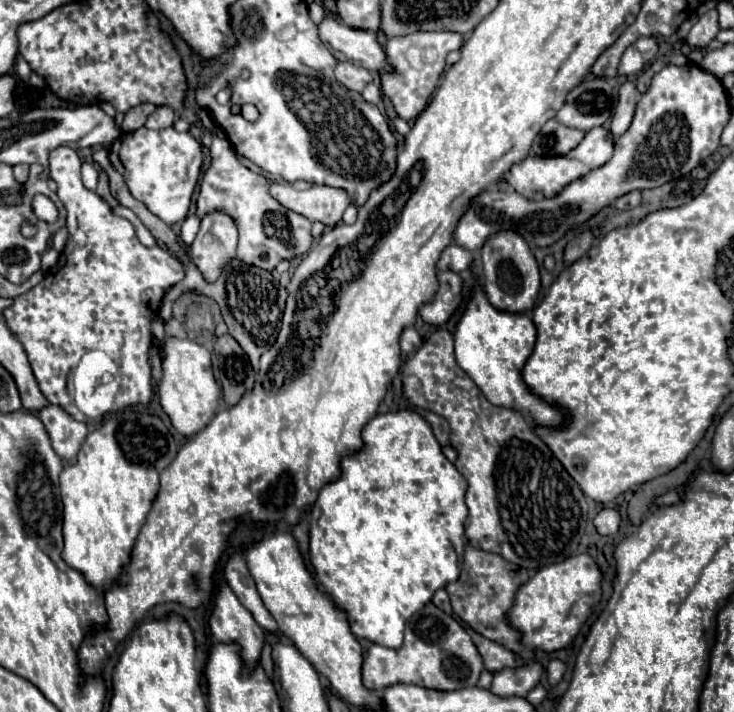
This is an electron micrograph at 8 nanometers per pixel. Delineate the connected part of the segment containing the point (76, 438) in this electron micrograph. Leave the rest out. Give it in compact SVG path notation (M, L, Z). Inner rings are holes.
M57 405L43 407L39 411L39 419L43 421L43 425L49 433L57 455L61 455L67 463L75 463L81 443L87 437L87 425L75 421Z

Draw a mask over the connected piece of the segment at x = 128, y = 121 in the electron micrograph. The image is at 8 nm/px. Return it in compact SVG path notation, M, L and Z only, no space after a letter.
M149 103L139 105L139 107L133 107L131 111L125 113L125 119L123 119L123 123L119 125L119 129L125 131L125 133L129 133L129 131L135 131L135 129L143 127L145 121L147 121L147 117L149 117L153 111L155 111L155 107L149 105Z

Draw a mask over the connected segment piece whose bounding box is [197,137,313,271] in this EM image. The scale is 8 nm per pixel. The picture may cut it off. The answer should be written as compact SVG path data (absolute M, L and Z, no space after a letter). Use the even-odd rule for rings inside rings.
M213 137L211 147L211 167L203 173L199 197L197 197L197 217L203 219L207 213L221 211L227 213L239 231L237 259L247 265L273 271L279 261L293 261L309 251L313 245L311 227L313 223L289 209L269 195L269 181L243 167L229 149L229 141Z

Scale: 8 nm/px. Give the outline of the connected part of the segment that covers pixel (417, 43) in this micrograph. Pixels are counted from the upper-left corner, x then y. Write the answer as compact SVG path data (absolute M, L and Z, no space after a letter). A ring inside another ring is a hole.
M417 31L409 37L393 37L387 41L385 53L391 65L391 73L381 73L381 89L391 99L397 115L405 121L415 119L427 105L437 81L445 69L445 57L449 51L461 49L463 35L459 33L425 33Z

